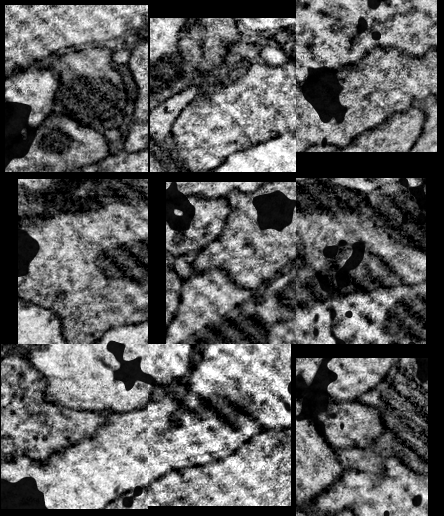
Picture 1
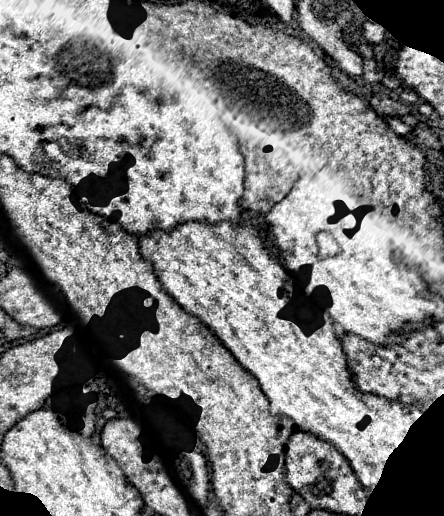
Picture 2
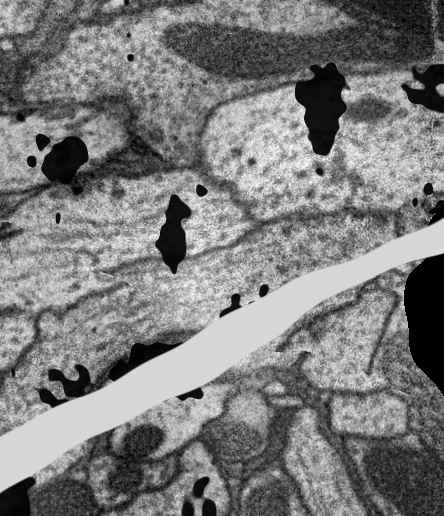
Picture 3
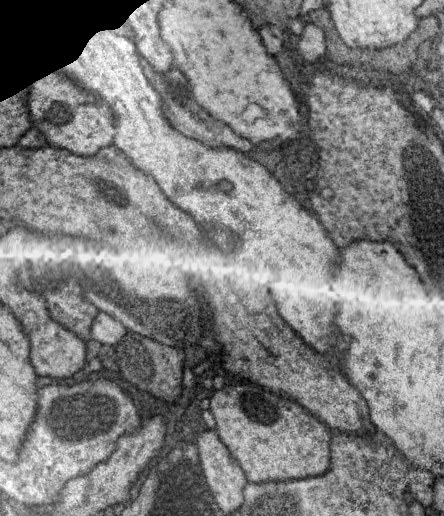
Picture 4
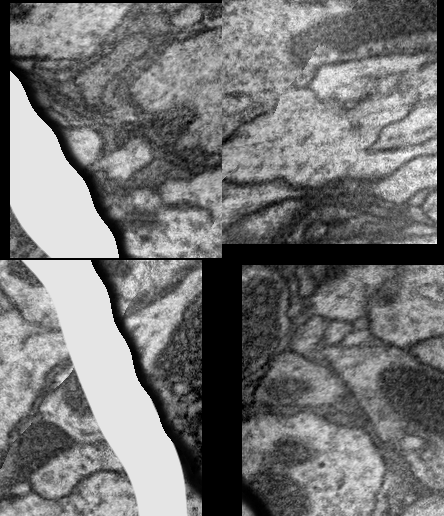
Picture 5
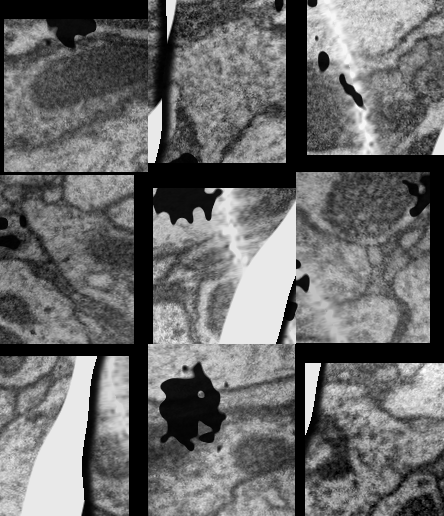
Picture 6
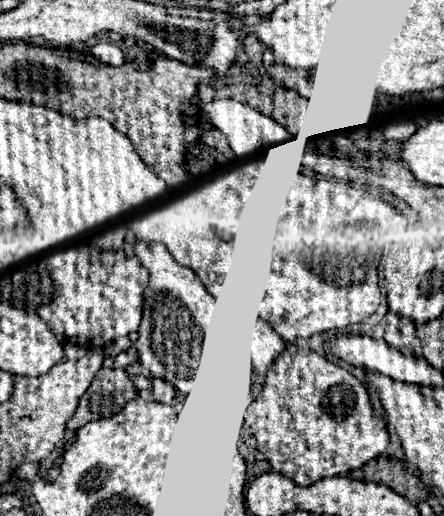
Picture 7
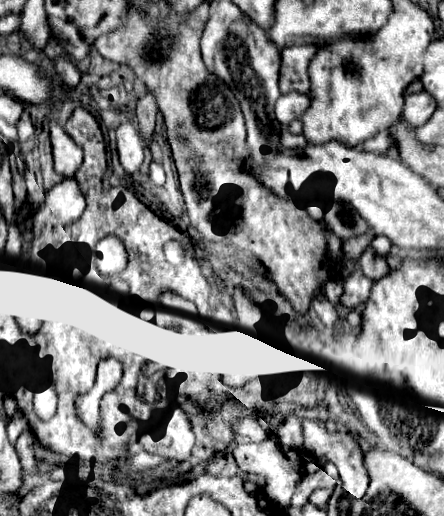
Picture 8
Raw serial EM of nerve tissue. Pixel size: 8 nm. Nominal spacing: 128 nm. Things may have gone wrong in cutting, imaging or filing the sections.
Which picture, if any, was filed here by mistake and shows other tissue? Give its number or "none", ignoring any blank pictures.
8

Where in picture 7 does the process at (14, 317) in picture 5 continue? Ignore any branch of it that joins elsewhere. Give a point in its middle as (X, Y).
(439, 439)

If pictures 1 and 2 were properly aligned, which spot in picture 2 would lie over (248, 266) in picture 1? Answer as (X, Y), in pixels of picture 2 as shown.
(238, 487)

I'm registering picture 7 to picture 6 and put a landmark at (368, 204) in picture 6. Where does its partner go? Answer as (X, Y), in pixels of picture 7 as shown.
(182, 354)

